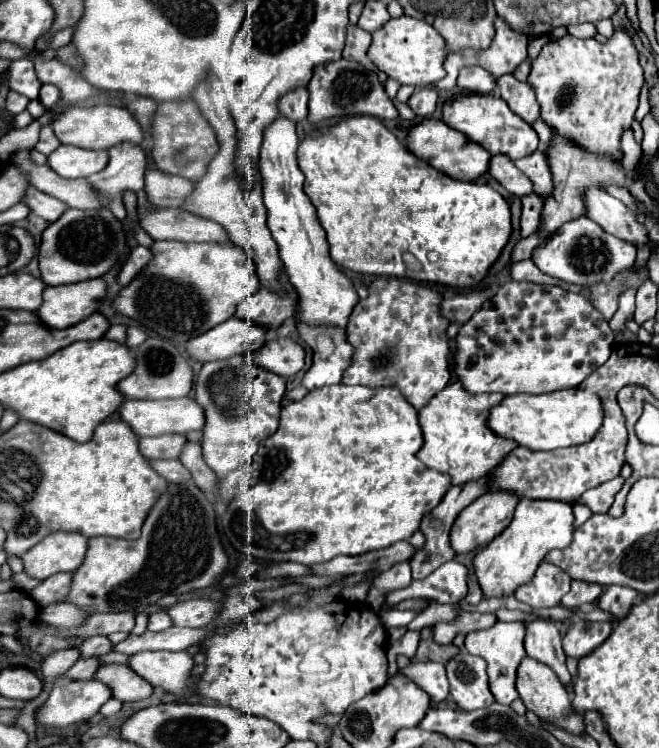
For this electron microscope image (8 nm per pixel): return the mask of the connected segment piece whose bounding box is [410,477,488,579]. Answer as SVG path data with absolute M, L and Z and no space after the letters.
M482 477L482 481L474 481L474 485L462 485L462 487L450 487L448 493L444 495L444 499L440 501L440 505L436 509L432 509L430 513L426 513L422 517L420 529L426 537L426 543L422 549L418 549L418 553L410 559L410 567L412 567L412 579L426 579L432 571L436 571L440 565L444 565L446 561L454 559L454 551L450 549L450 525L454 523L454 519L458 517L458 513L470 505L472 501L476 501L482 493L486 493L486 481L488 477Z

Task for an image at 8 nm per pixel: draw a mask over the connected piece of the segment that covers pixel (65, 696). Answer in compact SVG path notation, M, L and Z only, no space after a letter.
M56 677L48 701L38 709L36 723L46 729L64 729L88 721L110 699L110 689L100 681L70 681Z

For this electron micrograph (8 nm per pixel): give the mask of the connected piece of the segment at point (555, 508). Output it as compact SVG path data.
M518 501L510 525L474 559L474 575L488 597L506 597L528 583L552 549L570 545L574 533L572 505L566 501Z

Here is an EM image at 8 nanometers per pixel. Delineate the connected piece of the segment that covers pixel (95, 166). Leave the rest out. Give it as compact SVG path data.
M60 145L56 151L50 153L50 167L68 179L76 177L90 177L106 167L108 151L86 151L74 145Z

